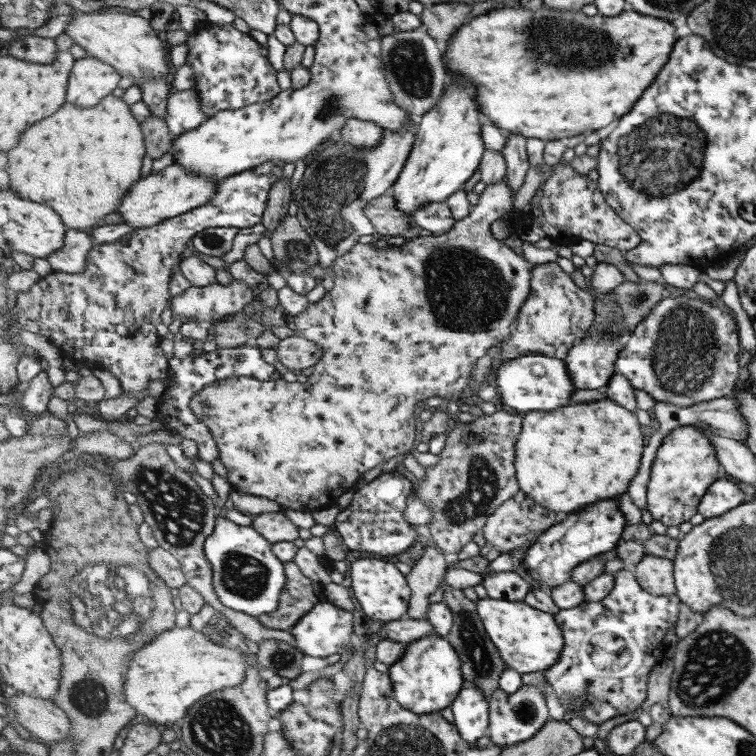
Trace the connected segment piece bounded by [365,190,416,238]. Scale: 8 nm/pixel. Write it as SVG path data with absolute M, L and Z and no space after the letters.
M392 190L369 202L366 208L365 213L374 224L376 232L386 238L401 236L407 230L412 234L411 228L416 227L410 216L397 210L399 205Z

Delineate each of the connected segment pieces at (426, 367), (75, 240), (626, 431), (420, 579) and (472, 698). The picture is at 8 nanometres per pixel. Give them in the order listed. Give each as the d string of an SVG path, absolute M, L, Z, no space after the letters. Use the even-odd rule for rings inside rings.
M507 176L492 185L486 185L479 195L478 203L472 207L471 215L464 220L457 221L455 228L448 233L437 235L414 236L414 238L399 246L386 246L377 248L376 245L357 243L351 252L340 256L332 263L332 270L336 275L334 287L327 292L327 296L311 303L302 314L292 316L293 326L299 334L313 342L316 342L323 351L321 360L314 366L314 372L307 378L306 383L288 383L287 380L274 377L272 380L257 380L253 377L231 377L218 380L203 388L192 398L193 413L209 426L211 435L220 451L220 461L226 467L227 481L233 490L241 494L265 497L279 503L283 508L309 512L337 505L337 500L343 494L355 490L357 481L371 468L377 468L402 454L408 454L413 450L417 436L415 436L415 424L417 416L415 411L420 410L417 402L440 396L447 399L451 396L463 397L470 376L477 361L485 356L490 348L501 345L515 332L515 326L520 316L520 310L524 302L532 293L532 270L529 261L517 254L503 243L503 240L493 238L491 224L495 220L503 220L505 215L513 208L514 190L510 189Z
M69 229L64 248L57 250L46 260L53 271L78 274L87 266L88 252L97 245L87 230Z
M603 399L576 405L562 406L559 410L537 410L523 415L523 432L517 442L515 466L521 490L535 502L565 514L579 512L593 502L615 498L636 480L645 450L645 436L638 416L613 399Z
M435 546L425 549L423 556L411 567L410 573L406 575L413 593L407 618L428 618L431 606L429 596L440 590L443 576L447 574L448 562L449 558Z
M465 681L463 690L450 708L456 727L471 746L477 747L479 738L489 736L490 702L485 700L485 694L477 688L477 683Z

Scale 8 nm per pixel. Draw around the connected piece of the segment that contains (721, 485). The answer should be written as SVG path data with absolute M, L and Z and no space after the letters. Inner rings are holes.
M728 478L717 480L705 494L698 512L706 519L721 516L743 503L743 494Z

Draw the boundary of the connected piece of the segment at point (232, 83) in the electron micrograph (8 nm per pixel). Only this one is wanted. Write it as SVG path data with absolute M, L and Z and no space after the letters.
M203 22L189 33L185 42L188 44L188 55L184 66L189 66L194 74L195 86L192 90L197 93L207 116L212 117L223 110L239 110L244 106L265 102L279 96L282 91L278 82L278 71L269 62L269 49L261 46L248 33L233 28L233 24L216 25Z

